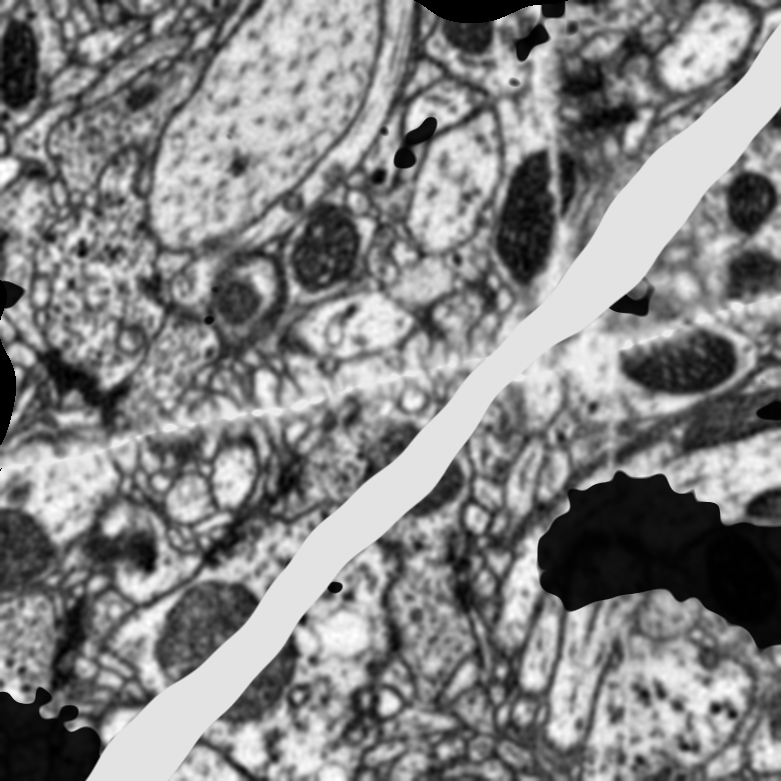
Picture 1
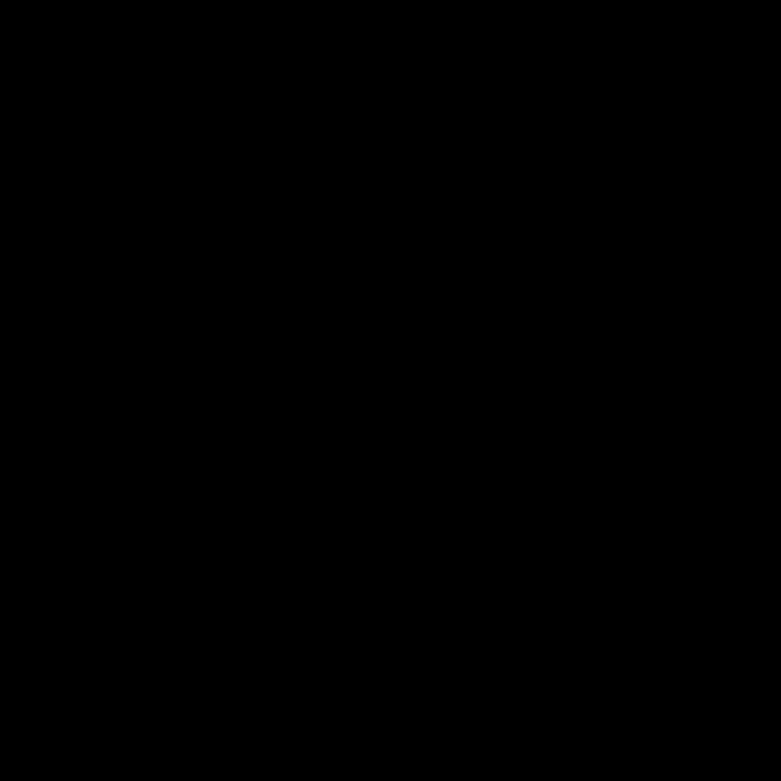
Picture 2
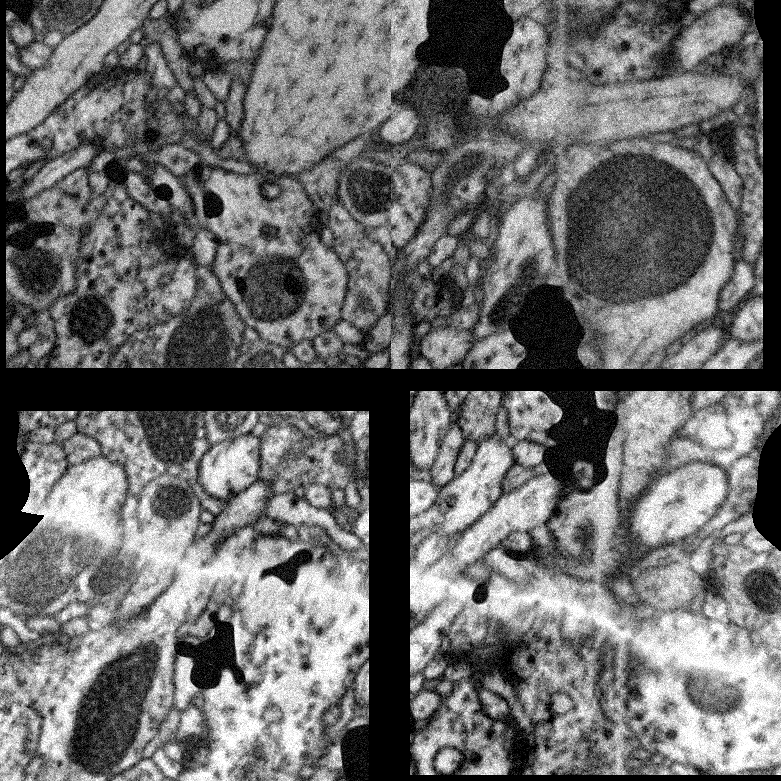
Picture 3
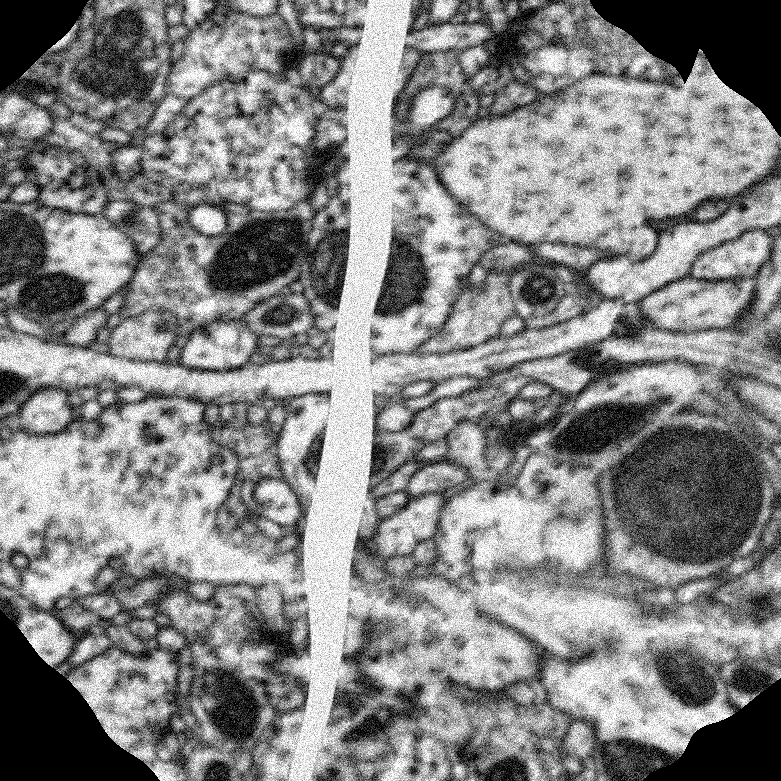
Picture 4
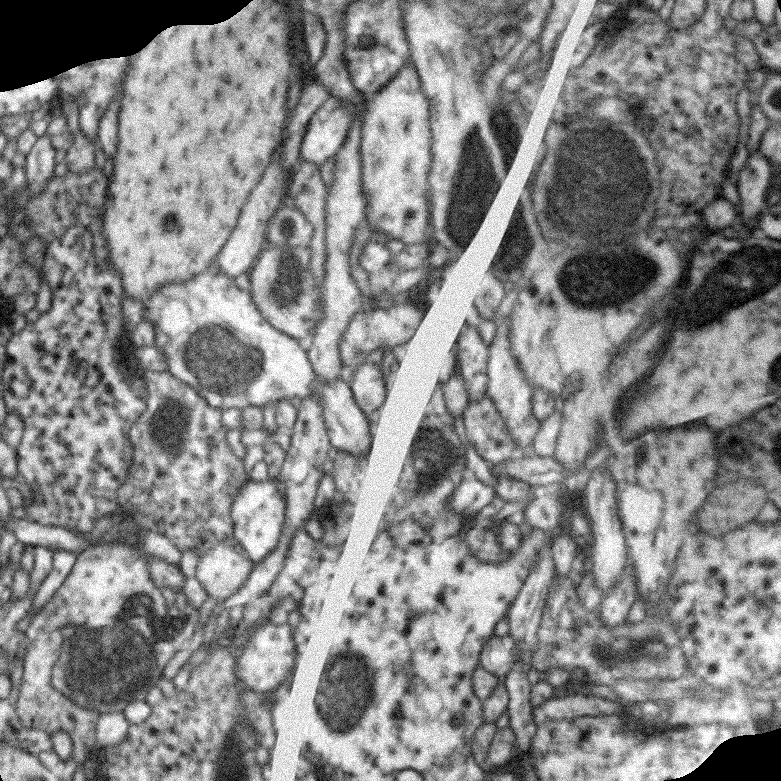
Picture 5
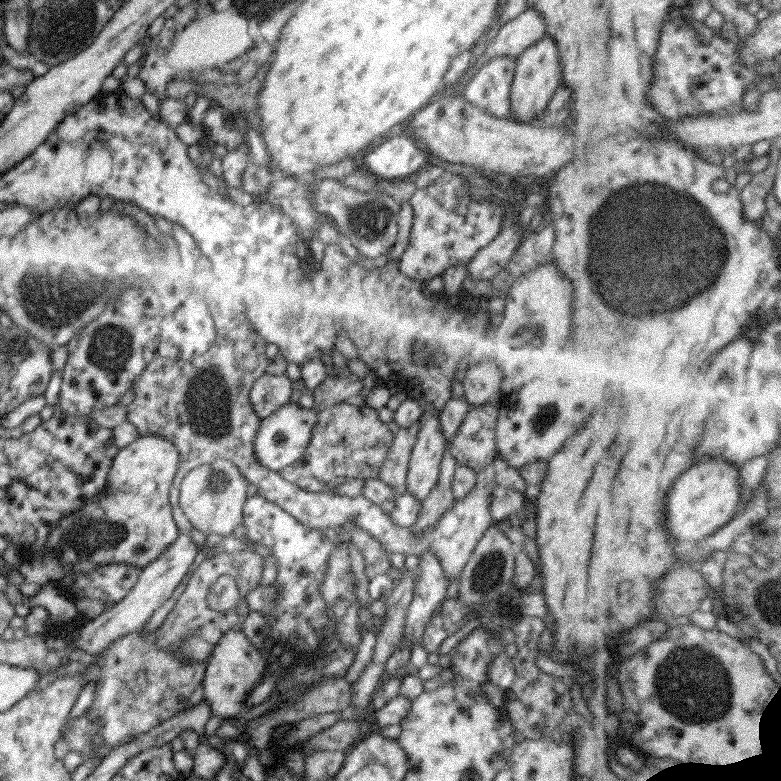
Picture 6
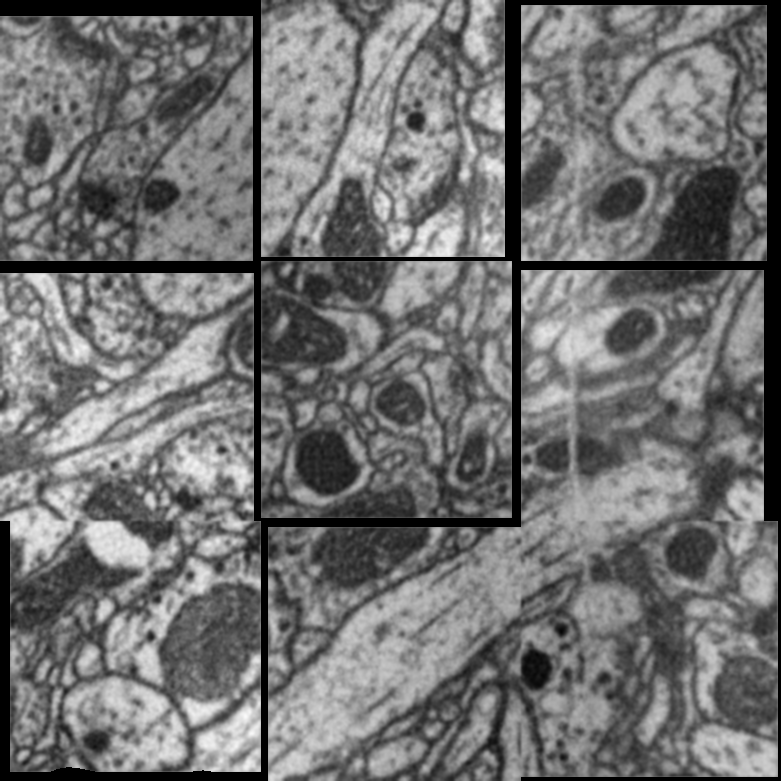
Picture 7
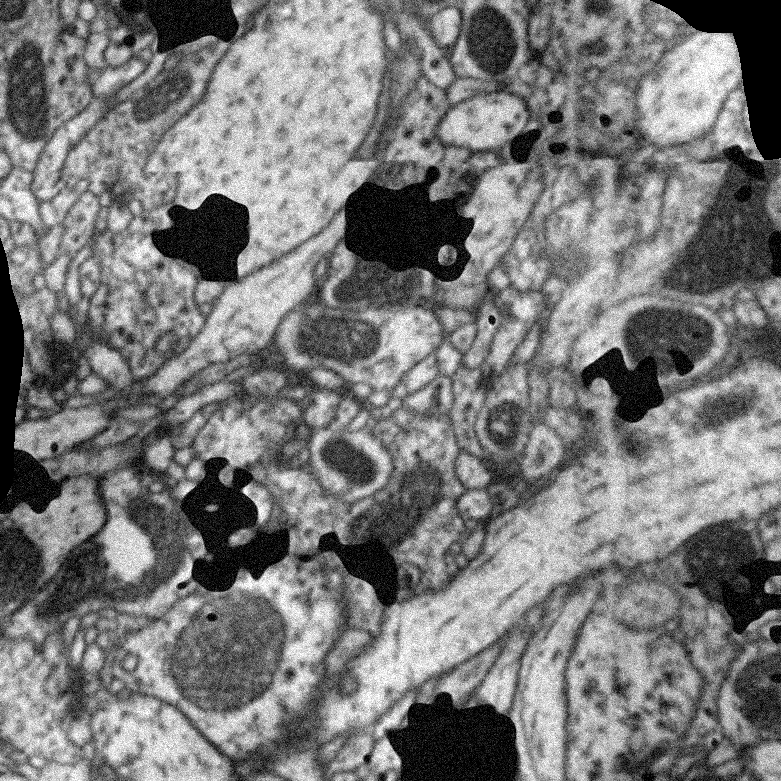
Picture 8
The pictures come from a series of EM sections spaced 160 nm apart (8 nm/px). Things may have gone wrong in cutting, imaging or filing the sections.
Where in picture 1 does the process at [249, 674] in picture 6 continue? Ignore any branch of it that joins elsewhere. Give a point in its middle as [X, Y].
[131, 541]

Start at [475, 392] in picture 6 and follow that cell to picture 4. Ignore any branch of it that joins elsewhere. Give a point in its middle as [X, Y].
[466, 440]

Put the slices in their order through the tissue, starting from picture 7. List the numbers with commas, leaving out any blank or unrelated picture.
7, 8, 1, 5, 4, 3, 6

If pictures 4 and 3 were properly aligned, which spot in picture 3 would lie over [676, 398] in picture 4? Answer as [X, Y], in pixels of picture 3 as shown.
[556, 180]

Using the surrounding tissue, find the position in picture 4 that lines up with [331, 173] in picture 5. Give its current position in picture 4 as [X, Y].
[597, 307]

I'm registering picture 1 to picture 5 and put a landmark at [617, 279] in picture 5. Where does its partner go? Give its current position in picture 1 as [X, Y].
[684, 369]

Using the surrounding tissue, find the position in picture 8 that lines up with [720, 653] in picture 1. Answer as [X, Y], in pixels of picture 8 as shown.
[707, 638]

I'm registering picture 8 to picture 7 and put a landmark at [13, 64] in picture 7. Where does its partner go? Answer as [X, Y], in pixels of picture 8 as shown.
[3, 49]

